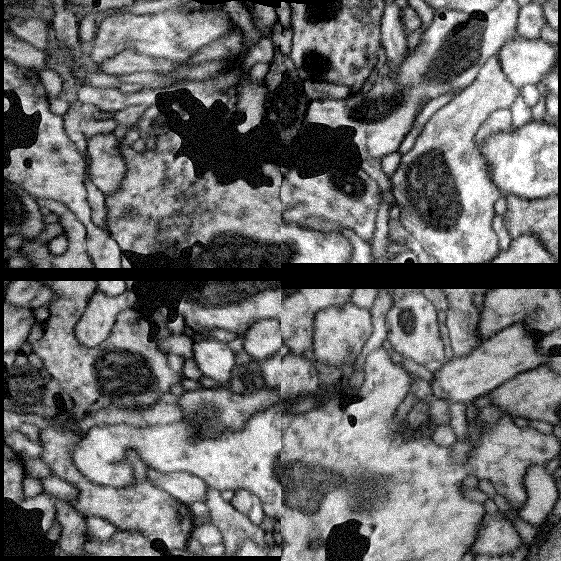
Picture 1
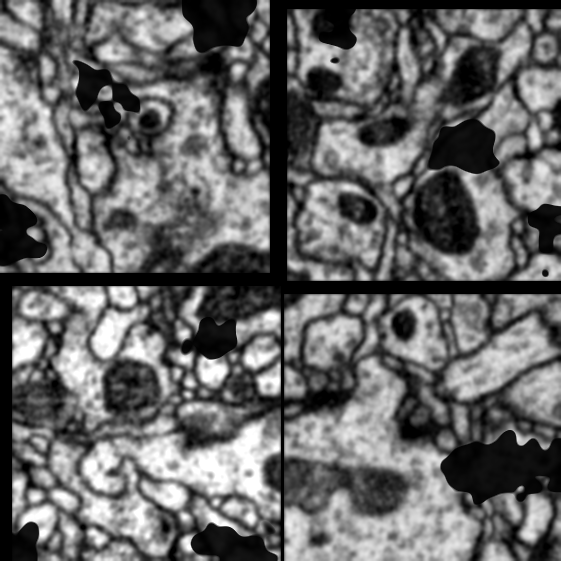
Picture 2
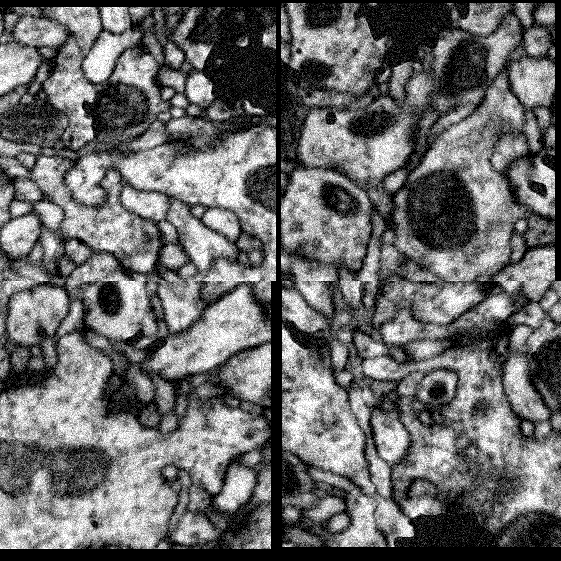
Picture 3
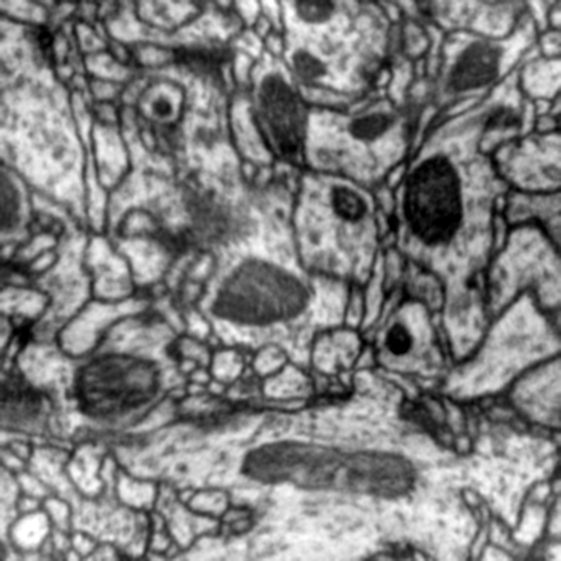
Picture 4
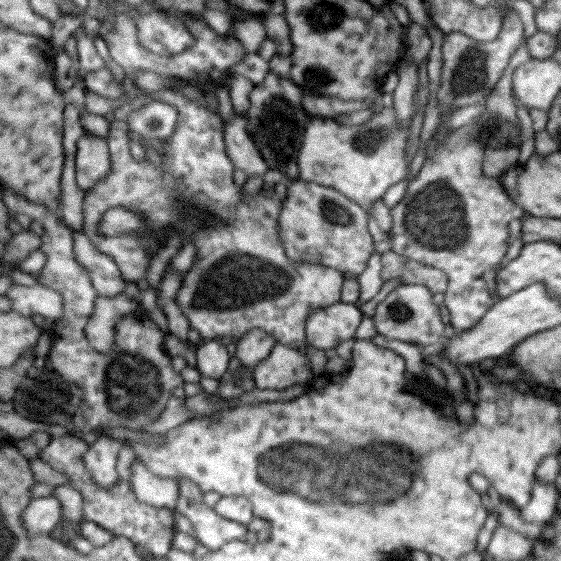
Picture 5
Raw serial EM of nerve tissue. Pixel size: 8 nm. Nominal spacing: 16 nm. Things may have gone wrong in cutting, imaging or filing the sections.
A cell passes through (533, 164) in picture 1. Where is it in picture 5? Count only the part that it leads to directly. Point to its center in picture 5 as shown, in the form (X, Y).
(557, 188)

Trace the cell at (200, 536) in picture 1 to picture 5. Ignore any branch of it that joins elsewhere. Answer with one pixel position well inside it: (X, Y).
(184, 542)

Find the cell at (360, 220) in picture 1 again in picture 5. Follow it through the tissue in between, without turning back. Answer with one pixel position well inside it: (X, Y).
(323, 228)

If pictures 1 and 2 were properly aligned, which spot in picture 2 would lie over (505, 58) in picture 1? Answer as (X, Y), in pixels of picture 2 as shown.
(519, 85)

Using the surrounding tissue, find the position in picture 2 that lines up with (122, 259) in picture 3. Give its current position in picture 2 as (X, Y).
(141, 545)

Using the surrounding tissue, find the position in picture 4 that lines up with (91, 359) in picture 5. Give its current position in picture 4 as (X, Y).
(61, 363)

